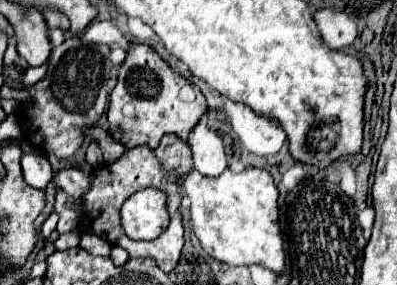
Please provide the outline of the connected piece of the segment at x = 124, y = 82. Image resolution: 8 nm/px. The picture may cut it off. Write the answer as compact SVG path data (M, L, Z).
M130 42L126 50L126 60L118 68L116 86L110 94L110 106L106 112L110 122L108 132L116 140L120 140L126 148L134 148L140 144L156 148L160 138L168 132L178 134L180 138L186 140L188 132L206 112L206 100L204 98L196 98L194 102L178 100L178 90L184 84L188 84L188 80L176 74L152 46Z

